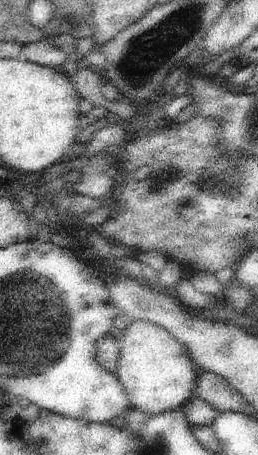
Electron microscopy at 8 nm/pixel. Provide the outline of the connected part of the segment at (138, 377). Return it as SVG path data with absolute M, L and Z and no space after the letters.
M134 320L118 344L120 358L116 376L120 378L120 384L124 386L134 410L152 416L174 412L196 394L198 368L194 366L188 350L162 326L146 320Z

